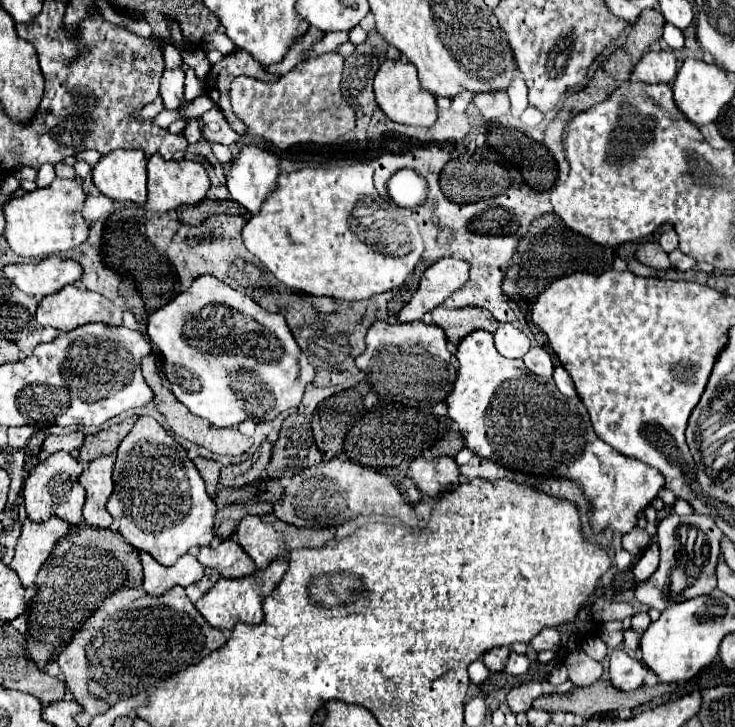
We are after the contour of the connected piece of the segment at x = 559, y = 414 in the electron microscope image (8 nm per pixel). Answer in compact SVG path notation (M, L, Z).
M475 330L467 334L467 338L459 342L455 358L459 362L459 368L453 390L447 396L447 414L453 422L457 422L459 434L465 438L467 448L473 448L481 458L489 458L505 468L531 474L537 472L539 476L565 476L575 480L581 486L585 498L595 506L591 516L595 532L613 528L615 532L627 534L635 526L637 514L643 512L657 498L657 492L665 486L663 474L659 474L659 470L647 466L645 462L639 462L637 458L619 454L603 440L599 440L599 436L591 428L583 402L579 398L563 396L557 390L553 378L539 378L537 374L531 374L531 370L527 370L521 360L503 358L493 346L491 332Z

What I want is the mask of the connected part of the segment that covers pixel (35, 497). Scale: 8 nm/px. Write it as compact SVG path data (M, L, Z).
M55 452L47 460L35 466L35 470L29 474L23 486L23 498L25 498L25 508L27 516L35 522L47 520L51 514L57 514L65 518L69 524L81 524L81 508L85 502L85 490L79 484L79 474L83 472L83 464L73 458L67 452Z

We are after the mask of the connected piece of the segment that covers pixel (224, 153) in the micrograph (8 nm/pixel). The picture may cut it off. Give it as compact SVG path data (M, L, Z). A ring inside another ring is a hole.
M209 142L209 146L211 146L211 150L213 150L213 154L215 154L215 158L225 166L227 162L231 162L231 158L233 158L233 152L231 152L231 148L227 148L227 146L221 146L221 144L213 144L213 142Z

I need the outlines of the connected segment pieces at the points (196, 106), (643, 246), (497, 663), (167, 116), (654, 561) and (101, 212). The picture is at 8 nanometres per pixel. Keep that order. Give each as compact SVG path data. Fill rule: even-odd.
M199 96L197 100L193 100L193 102L189 102L189 104L185 104L183 106L183 110L179 112L183 118L201 118L207 110L211 110L215 104L211 102L211 98L207 98L207 96Z
M647 241L640 243L635 252L635 258L643 262L645 266L651 266L655 270L667 270L669 264L669 254L659 246L658 242Z
M491 648L489 652L483 654L483 662L485 662L487 670L501 672L505 668L507 656L509 656L509 648Z
M163 110L163 112L159 112L159 114L155 116L153 124L155 124L155 126L161 126L161 128L169 128L177 118L179 118L179 114L171 114L171 112Z
M653 540L651 546L641 554L641 558L637 560L637 564L633 568L637 582L647 582L653 576L653 572L657 570L657 566L659 566L659 546Z
M97 194L97 196L87 196L85 206L83 206L83 218L89 222L95 222L101 216L109 216L113 212L115 202L109 196Z

